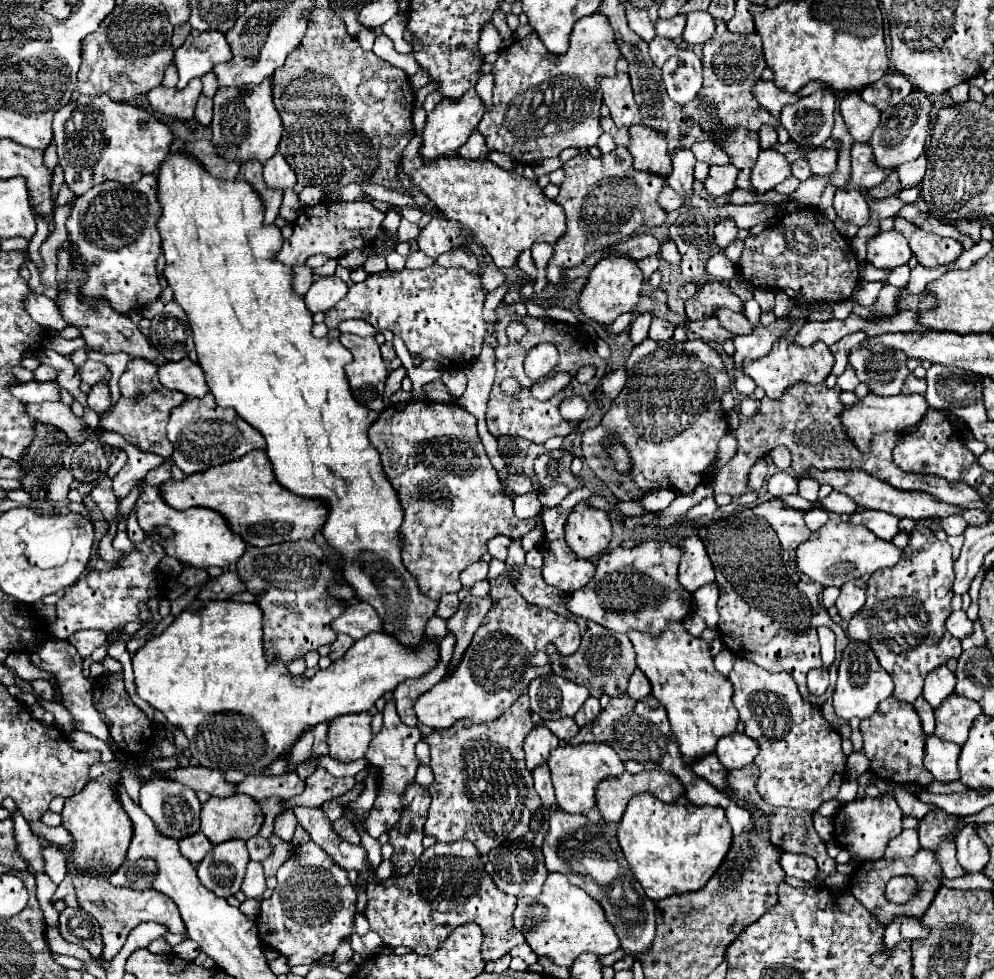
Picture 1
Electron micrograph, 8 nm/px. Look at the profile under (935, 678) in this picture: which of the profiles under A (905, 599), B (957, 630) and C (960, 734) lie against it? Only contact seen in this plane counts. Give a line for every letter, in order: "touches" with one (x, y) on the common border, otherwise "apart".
A: touches (927, 675)
B: apart
C: touches (943, 699)

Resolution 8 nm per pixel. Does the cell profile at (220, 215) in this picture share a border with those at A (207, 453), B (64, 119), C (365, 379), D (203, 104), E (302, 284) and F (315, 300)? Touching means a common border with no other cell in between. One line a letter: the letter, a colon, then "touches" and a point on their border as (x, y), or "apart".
A: touches (241, 418)
B: touches (163, 159)
C: touches (348, 380)
D: apart
E: touches (293, 285)
F: touches (307, 305)

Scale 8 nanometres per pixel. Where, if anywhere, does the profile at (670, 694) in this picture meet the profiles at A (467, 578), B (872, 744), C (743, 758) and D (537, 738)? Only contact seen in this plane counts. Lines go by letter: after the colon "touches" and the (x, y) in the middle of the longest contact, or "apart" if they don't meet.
A: apart
B: apart
C: touches (721, 737)
D: apart

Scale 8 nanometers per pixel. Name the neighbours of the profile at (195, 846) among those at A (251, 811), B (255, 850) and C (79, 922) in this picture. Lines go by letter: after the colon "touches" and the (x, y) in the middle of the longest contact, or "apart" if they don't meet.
A: touches (206, 836)
B: apart
C: apart

